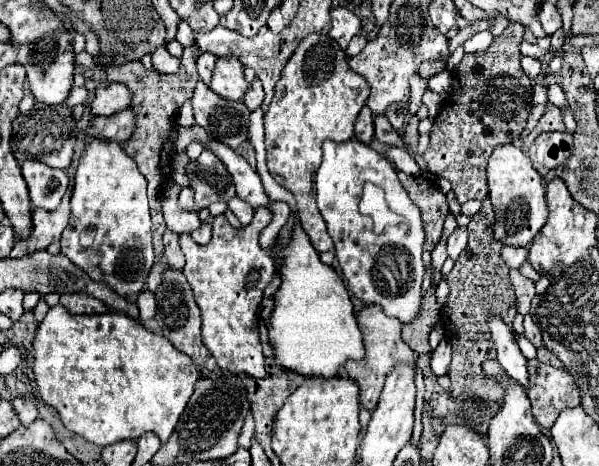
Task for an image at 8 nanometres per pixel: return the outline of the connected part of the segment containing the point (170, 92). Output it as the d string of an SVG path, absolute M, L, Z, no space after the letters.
M196 44L184 48L184 56L180 62L180 70L176 74L160 74L156 70L146 70L142 62L128 62L124 66L108 66L106 74L108 80L124 84L132 92L132 104L136 116L136 128L130 136L130 140L122 146L124 152L136 162L142 176L148 180L148 196L150 196L150 210L152 210L152 224L154 224L154 254L156 258L162 258L164 246L162 246L162 232L166 230L166 222L162 216L162 190L170 178L170 156L174 154L174 146L170 142L170 136L174 132L174 116L182 108L186 100L192 98L194 86L198 82L196 72L196 58L200 56L200 50Z

